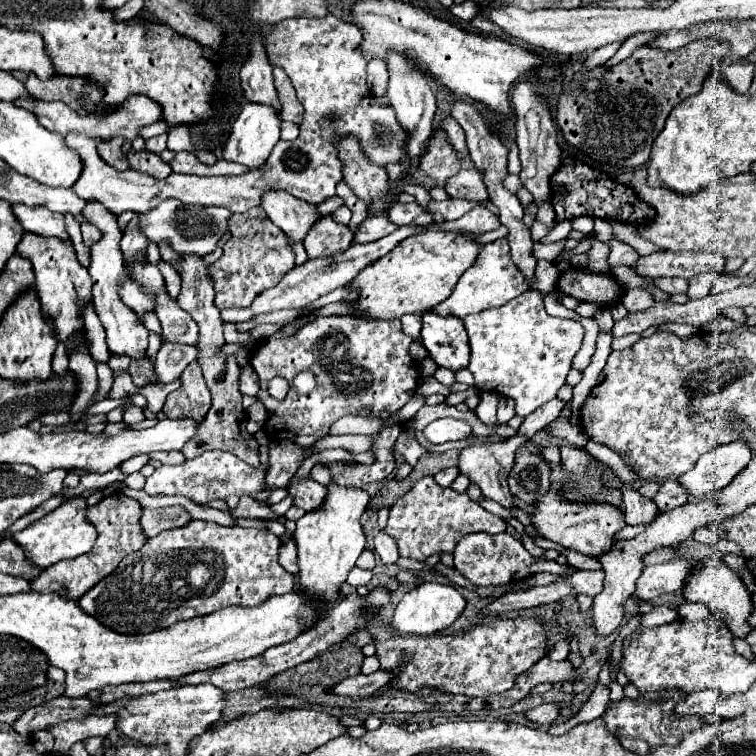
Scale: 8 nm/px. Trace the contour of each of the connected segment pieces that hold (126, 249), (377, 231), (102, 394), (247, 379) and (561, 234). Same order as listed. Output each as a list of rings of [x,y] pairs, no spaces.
[[[135,213],[135,217],[129,221],[127,225],[127,233],[123,233],[123,239],[121,239],[121,251],[125,257],[131,257],[135,253],[141,253],[145,257],[145,247],[147,247],[147,237],[143,237],[143,233],[139,233],[139,227],[135,225],[135,221],[139,219],[141,215]]]
[[[367,217],[357,231],[353,233],[353,243],[369,243],[377,241],[397,229],[395,223],[391,223],[387,217]]]
[[[97,363],[96,372],[99,383],[98,383],[97,393],[95,394],[95,399],[94,399],[95,403],[102,401],[106,398],[114,382],[112,370],[110,369],[108,364]]]
[[[243,367],[241,369],[239,383],[241,383],[239,389],[241,389],[243,395],[257,395],[259,393],[259,377],[251,367]]]
[[[564,220],[560,223],[557,223],[557,225],[555,225],[555,227],[545,237],[543,237],[540,242],[547,244],[560,241],[561,239],[565,239],[571,230],[571,221]]]

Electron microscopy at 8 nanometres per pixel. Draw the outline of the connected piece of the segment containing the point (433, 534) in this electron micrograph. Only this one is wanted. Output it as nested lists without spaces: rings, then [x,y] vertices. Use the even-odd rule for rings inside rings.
[[[423,477],[393,503],[389,509],[387,527],[383,531],[397,541],[401,557],[423,561],[435,553],[453,553],[457,541],[467,533],[503,533],[505,529],[507,525],[499,515],[493,515],[481,505],[473,503],[467,493],[457,493],[451,487],[441,487],[433,477]]]

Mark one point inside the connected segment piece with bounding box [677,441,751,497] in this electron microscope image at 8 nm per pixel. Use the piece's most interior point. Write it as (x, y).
(714, 470)

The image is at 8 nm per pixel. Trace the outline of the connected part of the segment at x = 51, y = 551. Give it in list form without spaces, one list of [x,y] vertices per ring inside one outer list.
[[[81,495],[69,497],[65,503],[61,503],[55,511],[47,513],[43,519],[31,523],[27,529],[19,531],[13,535],[13,541],[17,541],[23,549],[25,555],[37,563],[39,567],[51,567],[61,559],[71,559],[77,555],[83,555],[87,551],[91,551],[93,543],[95,543],[95,527],[87,523],[87,499]]]

